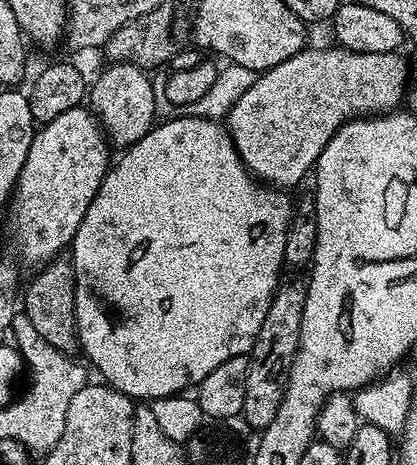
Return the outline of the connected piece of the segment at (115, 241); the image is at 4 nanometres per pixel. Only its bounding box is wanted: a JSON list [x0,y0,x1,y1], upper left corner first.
[72,114,292,402]

